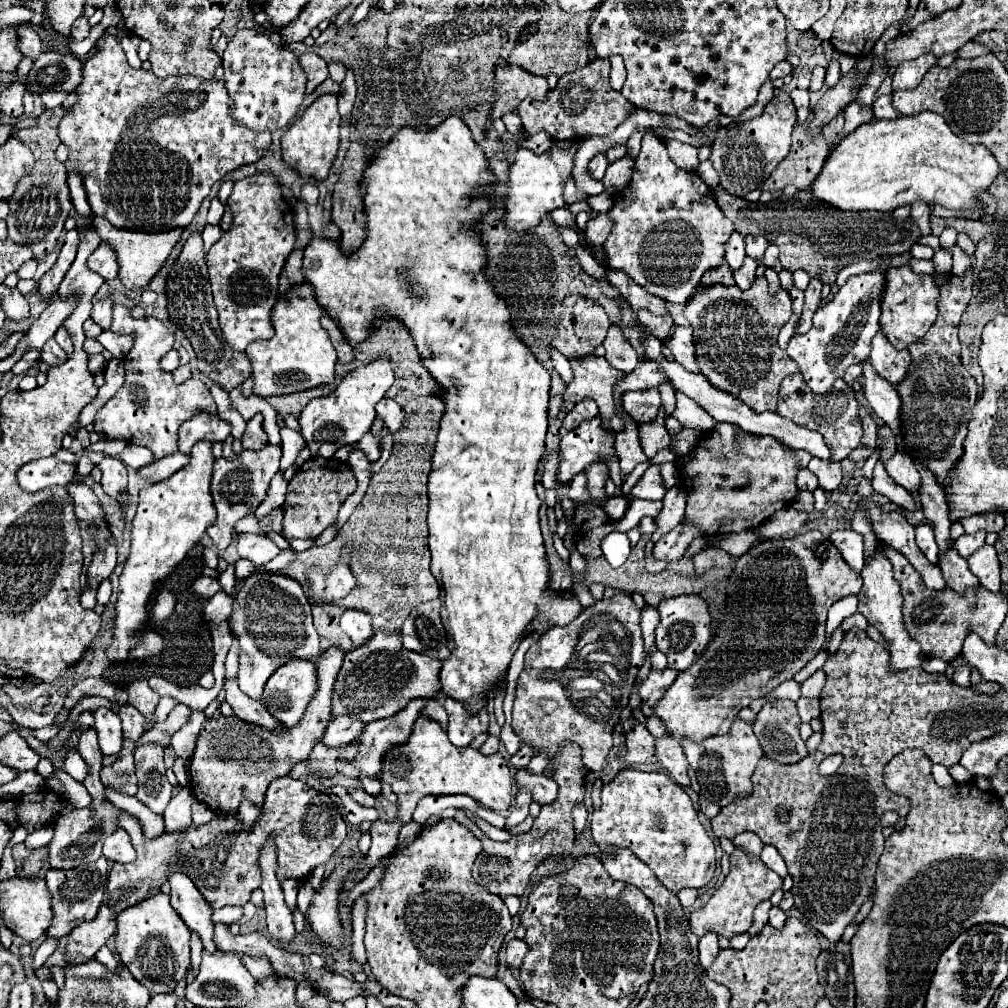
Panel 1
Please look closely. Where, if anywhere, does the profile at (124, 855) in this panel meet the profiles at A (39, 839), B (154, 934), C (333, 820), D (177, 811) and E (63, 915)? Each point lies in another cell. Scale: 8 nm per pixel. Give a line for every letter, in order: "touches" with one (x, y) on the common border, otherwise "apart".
A: apart
B: apart
C: touches (132, 845)
D: apart
E: touches (106, 859)

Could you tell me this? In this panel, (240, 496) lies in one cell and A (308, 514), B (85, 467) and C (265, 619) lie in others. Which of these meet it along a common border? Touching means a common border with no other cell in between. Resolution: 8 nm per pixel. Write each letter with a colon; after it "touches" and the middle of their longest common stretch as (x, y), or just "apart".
A: apart
B: apart
C: apart

